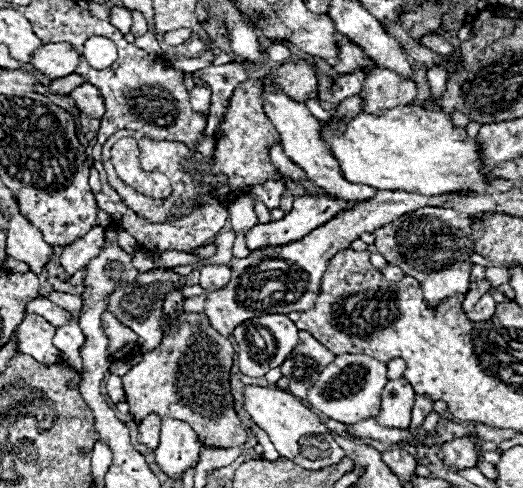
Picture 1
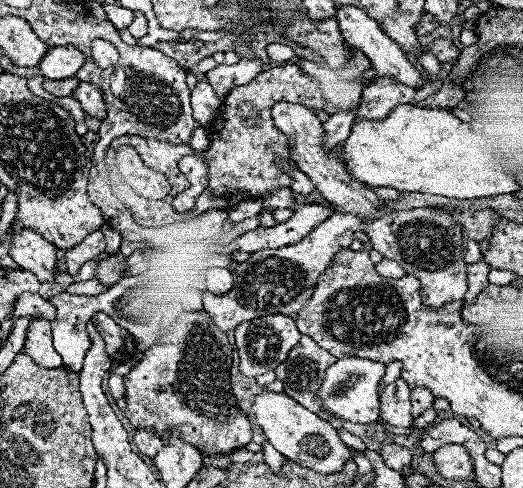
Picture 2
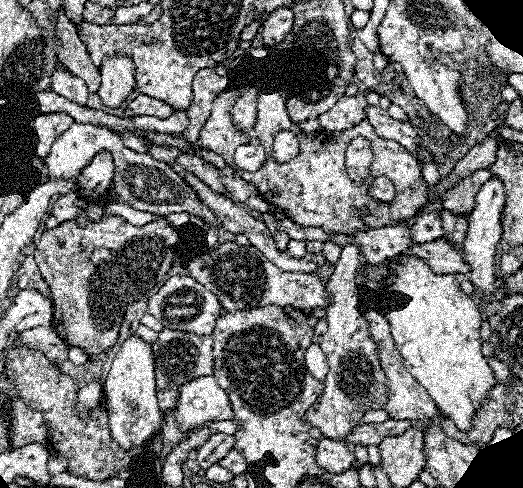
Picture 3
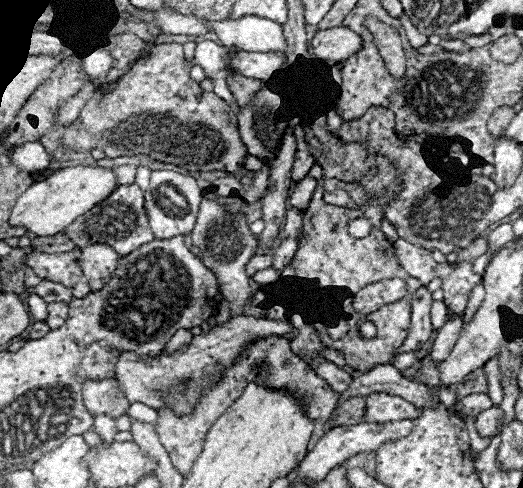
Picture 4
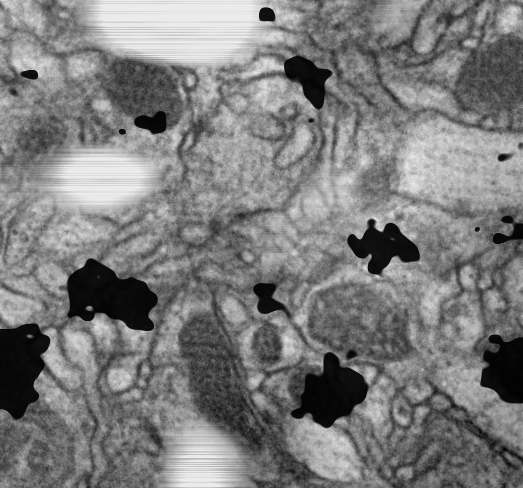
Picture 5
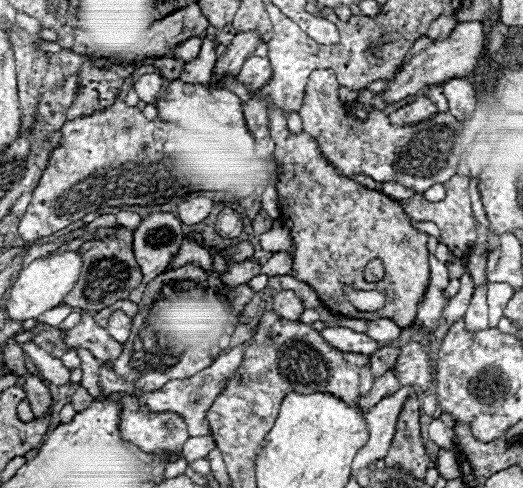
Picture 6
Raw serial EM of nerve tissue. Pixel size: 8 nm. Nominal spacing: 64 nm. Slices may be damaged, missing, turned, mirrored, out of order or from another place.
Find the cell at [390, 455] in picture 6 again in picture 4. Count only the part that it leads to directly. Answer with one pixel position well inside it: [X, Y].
[333, 487]

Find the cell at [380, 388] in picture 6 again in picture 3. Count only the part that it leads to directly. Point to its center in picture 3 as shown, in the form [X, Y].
[455, 226]

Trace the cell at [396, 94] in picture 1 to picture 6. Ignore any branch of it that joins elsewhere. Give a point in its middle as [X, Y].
[284, 356]

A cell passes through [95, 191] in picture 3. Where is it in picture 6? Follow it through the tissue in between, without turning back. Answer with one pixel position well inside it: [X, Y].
[199, 72]

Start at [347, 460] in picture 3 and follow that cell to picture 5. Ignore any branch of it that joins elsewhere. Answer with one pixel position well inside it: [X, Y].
[464, 311]

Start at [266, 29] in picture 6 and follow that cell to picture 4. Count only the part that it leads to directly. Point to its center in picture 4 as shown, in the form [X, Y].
[341, 7]

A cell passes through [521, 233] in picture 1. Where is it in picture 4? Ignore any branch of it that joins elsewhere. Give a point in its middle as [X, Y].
[111, 465]

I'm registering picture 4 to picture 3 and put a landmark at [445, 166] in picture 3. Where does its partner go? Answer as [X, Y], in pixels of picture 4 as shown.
[412, 375]

